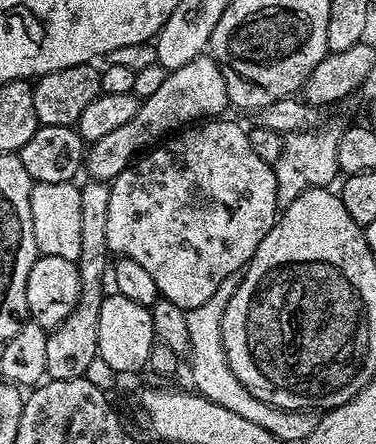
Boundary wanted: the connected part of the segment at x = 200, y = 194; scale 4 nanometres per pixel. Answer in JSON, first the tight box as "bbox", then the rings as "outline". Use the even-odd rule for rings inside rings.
{"bbox":[107,120,279,312],"outline":[[[209,120],[204,124],[197,124],[192,128],[185,128],[174,133],[168,140],[154,145],[148,153],[138,157],[125,170],[119,172],[109,187],[107,244],[110,251],[122,258],[135,260],[135,264],[143,264],[143,268],[147,268],[147,272],[151,272],[151,277],[155,280],[158,295],[171,300],[171,304],[179,304],[179,308],[183,308],[186,312],[199,308],[199,304],[203,304],[205,300],[211,300],[215,288],[219,288],[219,284],[223,284],[223,280],[227,280],[227,276],[244,271],[245,267],[249,265],[255,248],[259,248],[263,236],[267,236],[267,232],[271,232],[271,228],[276,224],[279,213],[273,166],[259,160],[259,156],[255,156],[255,148],[251,148],[246,127],[236,126],[233,122],[221,121],[223,120]]]}

